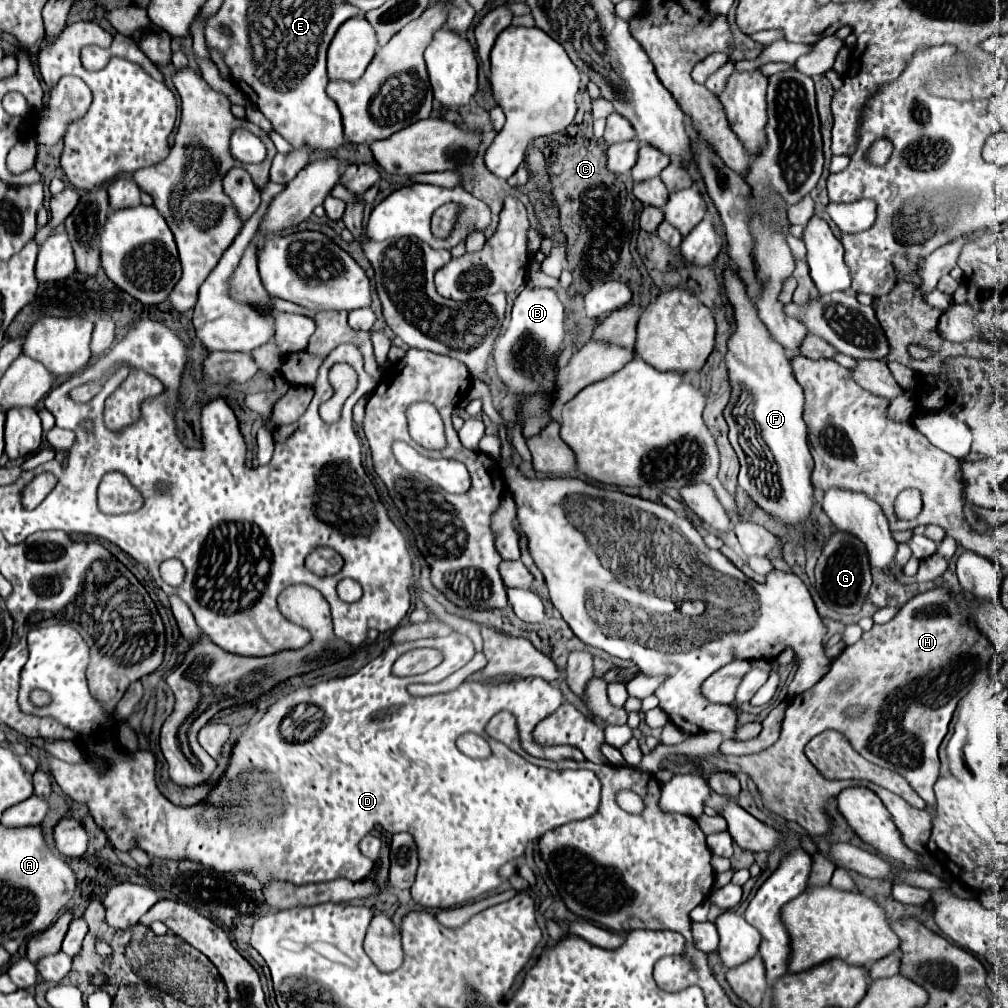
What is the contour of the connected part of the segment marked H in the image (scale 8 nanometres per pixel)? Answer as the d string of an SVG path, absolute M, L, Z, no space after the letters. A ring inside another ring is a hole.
M932 588L916 594L890 622L874 624L870 632L862 634L860 642L846 646L842 656L832 660L830 672L816 686L792 700L778 742L758 754L734 758L734 772L742 770L750 774L760 790L764 806L786 820L798 822L812 838L832 830L832 818L828 814L830 798L836 798L844 788L854 784L868 786L882 798L892 814L904 844L912 852L924 854L936 818L936 796L932 786L940 768L938 746L948 732L958 698L966 694L978 674L988 670L992 656L994 646L990 644L990 638L974 628L968 612L954 600L948 588ZM852 674L858 680L846 694L836 696L830 692L840 678ZM854 706L862 708L864 714L852 718L848 710ZM828 728L842 730L866 760L904 776L924 798L926 810L912 808L894 792L872 782L830 782L822 778L806 760L804 746L806 736L816 736Z

